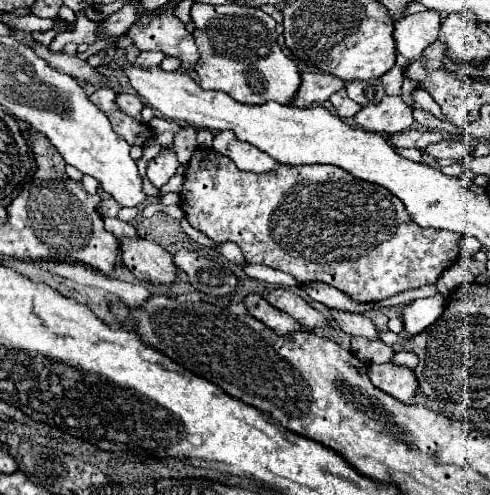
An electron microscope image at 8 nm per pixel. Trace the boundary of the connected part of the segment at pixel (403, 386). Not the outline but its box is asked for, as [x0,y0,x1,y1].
[367,363,419,403]

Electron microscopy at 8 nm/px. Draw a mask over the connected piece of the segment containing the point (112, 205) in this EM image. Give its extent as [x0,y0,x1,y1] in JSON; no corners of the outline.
[98,198,122,217]

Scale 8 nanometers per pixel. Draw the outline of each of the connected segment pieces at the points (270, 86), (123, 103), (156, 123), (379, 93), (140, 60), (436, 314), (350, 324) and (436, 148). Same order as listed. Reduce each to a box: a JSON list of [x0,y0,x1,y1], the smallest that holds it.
[[191,3,301,105],[115,93,147,125],[149,117,181,135],[347,79,385,105],[135,51,163,67],[403,295,445,335],[331,309,379,341],[423,141,471,159]]

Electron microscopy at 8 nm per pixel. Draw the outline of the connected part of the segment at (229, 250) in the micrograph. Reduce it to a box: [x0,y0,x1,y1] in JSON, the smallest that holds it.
[217,241,243,263]

